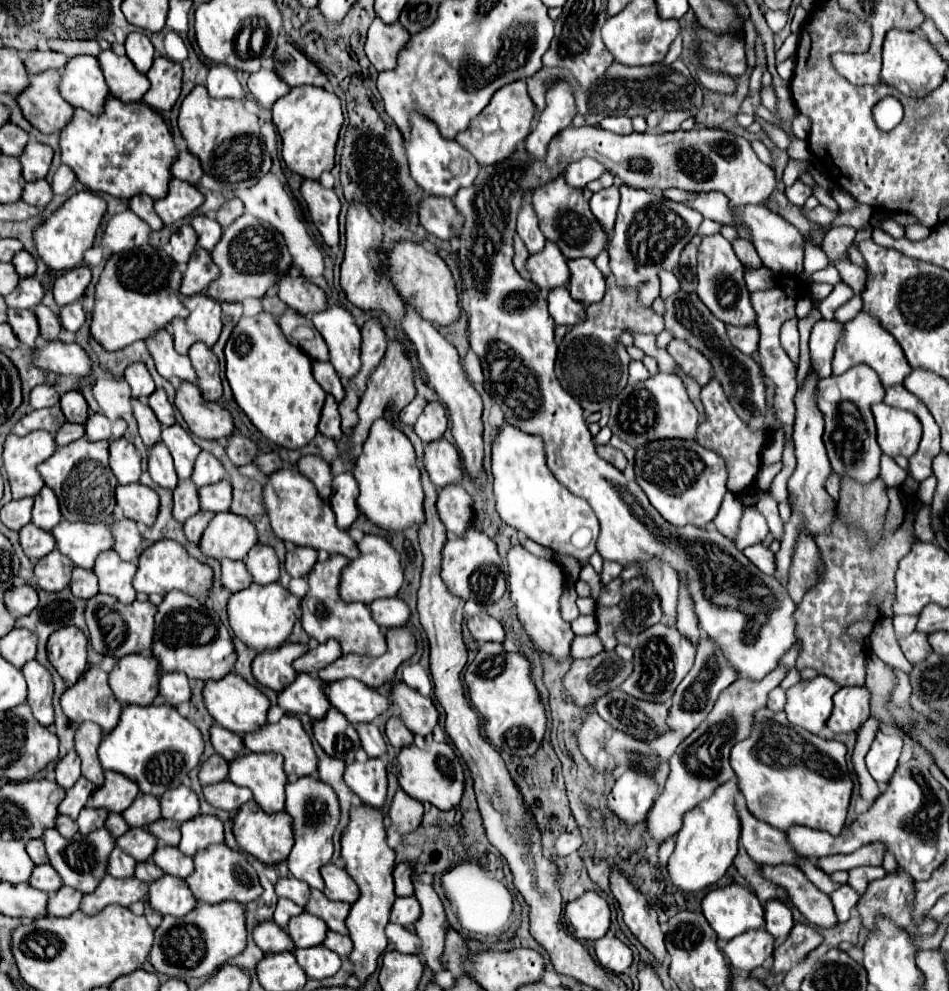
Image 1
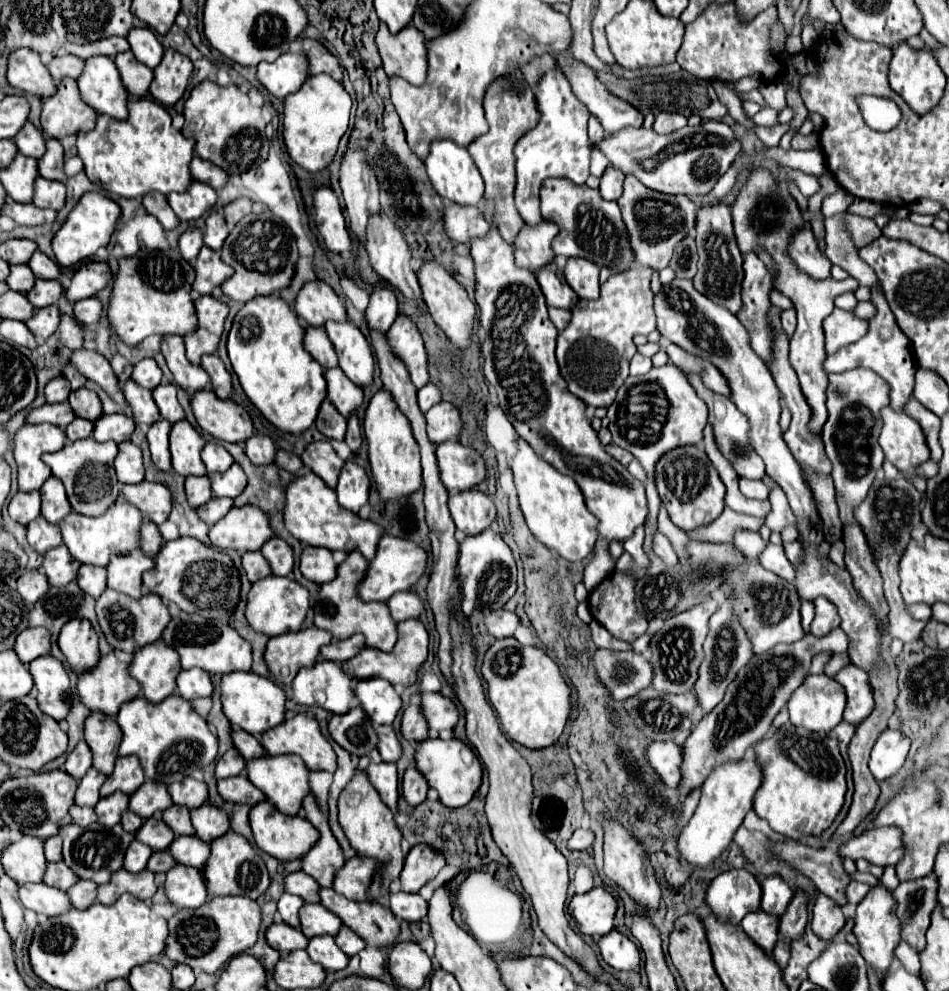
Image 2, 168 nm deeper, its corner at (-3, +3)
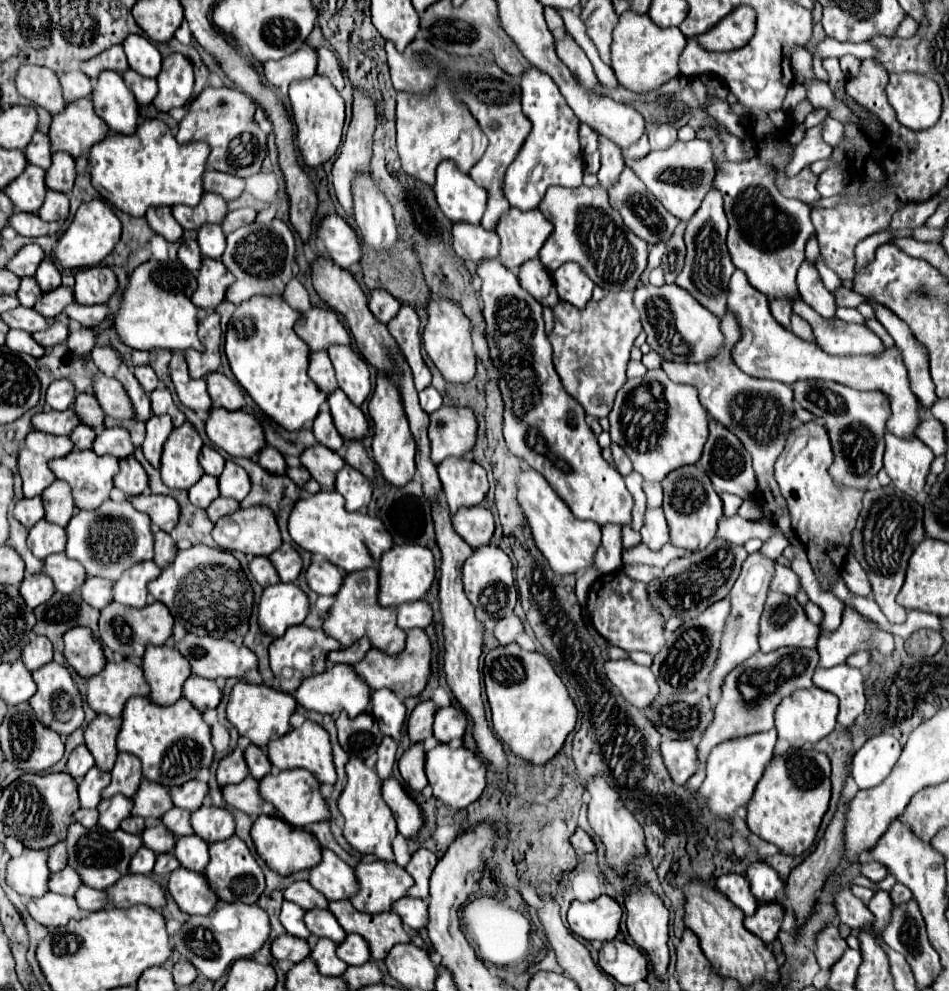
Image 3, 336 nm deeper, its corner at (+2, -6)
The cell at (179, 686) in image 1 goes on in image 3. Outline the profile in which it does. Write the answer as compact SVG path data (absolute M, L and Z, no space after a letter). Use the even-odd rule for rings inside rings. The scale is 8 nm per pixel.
M192 675L184 683L184 697L190 703L194 703L194 707L198 707L200 711L214 709L222 701L222 689L212 679L202 679L198 675Z

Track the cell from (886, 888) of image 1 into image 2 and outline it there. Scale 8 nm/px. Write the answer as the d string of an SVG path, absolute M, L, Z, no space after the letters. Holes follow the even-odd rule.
M877 884L869 890L869 894L863 898L863 902L857 904L857 914L855 914L855 928L853 934L859 940L859 950L861 956L873 966L873 970L877 970L881 974L881 970L887 970L887 966L891 964L893 958L893 950L897 948L899 940L901 940L901 922L895 914L895 898L891 894L891 890L883 888L883 884Z

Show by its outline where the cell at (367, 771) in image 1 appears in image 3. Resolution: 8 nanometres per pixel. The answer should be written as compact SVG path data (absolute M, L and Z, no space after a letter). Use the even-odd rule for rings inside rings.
M390 777L382 783L382 797L394 813L398 831L404 837L414 839L420 833L420 829L424 827L424 813L422 813L420 805L416 803L416 799L412 799L408 795L408 791L402 787L402 783L396 781L394 777Z

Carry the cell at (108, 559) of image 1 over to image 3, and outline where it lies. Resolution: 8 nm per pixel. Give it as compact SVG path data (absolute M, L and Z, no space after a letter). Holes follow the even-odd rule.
M138 563L138 567L130 567L130 571L124 571L122 577L114 583L114 601L130 607L146 607L148 605L148 583L156 579L162 573L162 569L152 563Z

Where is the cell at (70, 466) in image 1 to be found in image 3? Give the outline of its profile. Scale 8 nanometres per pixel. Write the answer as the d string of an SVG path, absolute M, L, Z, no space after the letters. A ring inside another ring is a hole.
M74 449L66 457L50 461L50 469L54 471L54 475L58 479L70 483L72 495L74 495L74 505L78 509L98 509L102 505L102 501L106 501L110 497L112 477L118 473L118 459L114 459L112 455L98 457L94 451Z

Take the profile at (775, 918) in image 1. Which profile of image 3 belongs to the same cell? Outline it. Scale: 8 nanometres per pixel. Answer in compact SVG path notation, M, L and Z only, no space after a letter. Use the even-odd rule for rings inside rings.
M766 861L750 863L746 869L746 879L748 879L748 883L752 887L752 895L758 899L758 903L776 901L776 893L784 885L778 871Z

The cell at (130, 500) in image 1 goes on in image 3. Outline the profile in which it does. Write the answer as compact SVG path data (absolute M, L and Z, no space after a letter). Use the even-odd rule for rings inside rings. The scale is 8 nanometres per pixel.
M146 493L146 495L136 495L130 497L130 503L134 505L134 509L146 513L152 519L152 525L170 533L180 517L180 505L168 497L168 495L154 495L154 493Z

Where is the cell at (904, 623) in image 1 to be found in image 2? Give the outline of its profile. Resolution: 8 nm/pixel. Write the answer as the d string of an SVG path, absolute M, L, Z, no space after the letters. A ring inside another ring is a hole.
M927 604L907 606L907 612L909 612L911 618L915 618L915 620L929 620L929 618L931 618L931 608L929 608Z

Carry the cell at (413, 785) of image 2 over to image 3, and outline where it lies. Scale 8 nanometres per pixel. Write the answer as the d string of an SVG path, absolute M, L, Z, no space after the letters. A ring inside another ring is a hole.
M414 743L410 745L410 749L404 751L404 755L398 759L398 769L400 775L404 779L404 783L408 785L410 791L418 793L428 785L426 773L424 773L424 743Z

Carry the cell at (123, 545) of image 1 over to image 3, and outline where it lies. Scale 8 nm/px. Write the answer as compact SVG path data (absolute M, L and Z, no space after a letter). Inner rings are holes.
M156 531L154 533L154 551L156 551L156 555L154 555L154 563L158 563L158 567L162 567L162 569L166 569L174 559L176 559L176 553L178 553L178 549L176 549L176 543L172 541L172 537L168 535L168 533L164 533L164 531Z

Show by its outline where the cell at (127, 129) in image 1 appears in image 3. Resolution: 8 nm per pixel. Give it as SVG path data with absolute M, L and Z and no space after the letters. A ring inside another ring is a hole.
M146 119L138 125L136 135L110 133L102 143L96 143L90 149L92 185L116 209L132 217L144 217L148 207L160 205L194 207L204 193L202 177L208 153L208 143L192 141L178 145L164 121Z

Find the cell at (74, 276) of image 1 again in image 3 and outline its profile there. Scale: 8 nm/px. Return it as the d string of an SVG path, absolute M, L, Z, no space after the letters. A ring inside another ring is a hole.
M106 265L88 267L76 273L74 297L80 305L96 305L108 303L108 299L118 289L118 279L114 271Z

